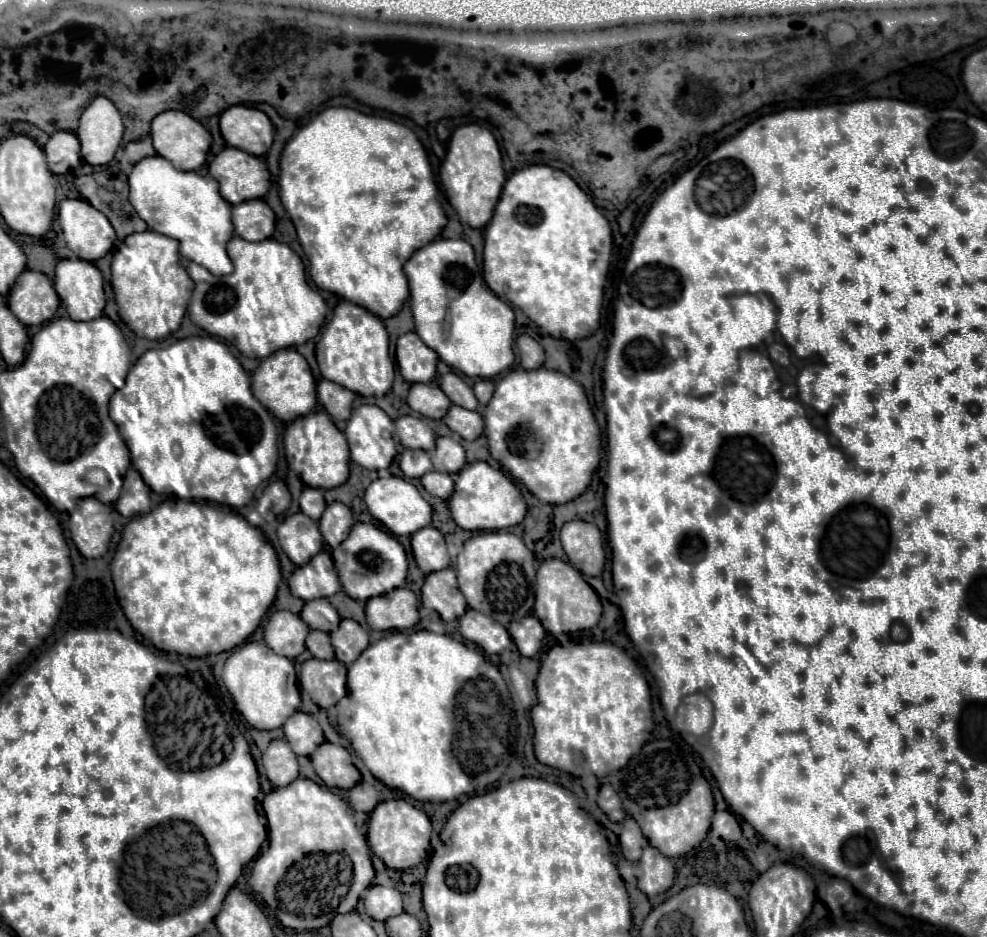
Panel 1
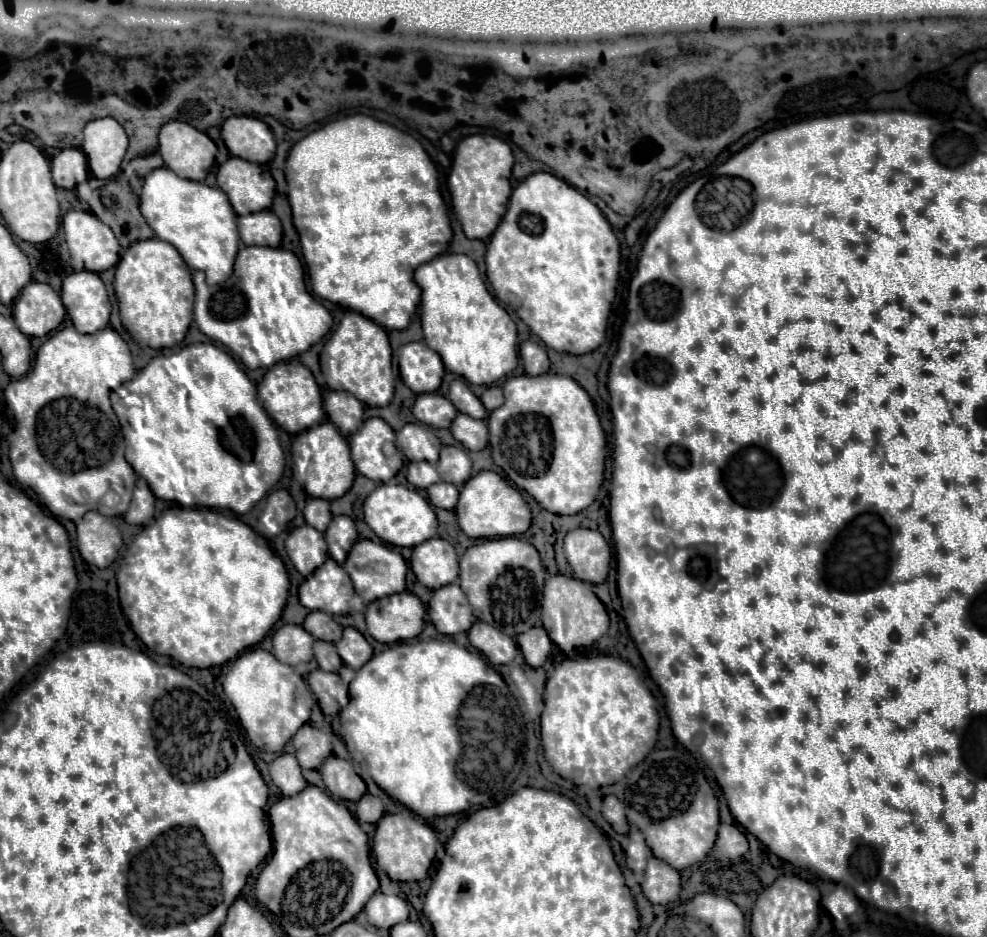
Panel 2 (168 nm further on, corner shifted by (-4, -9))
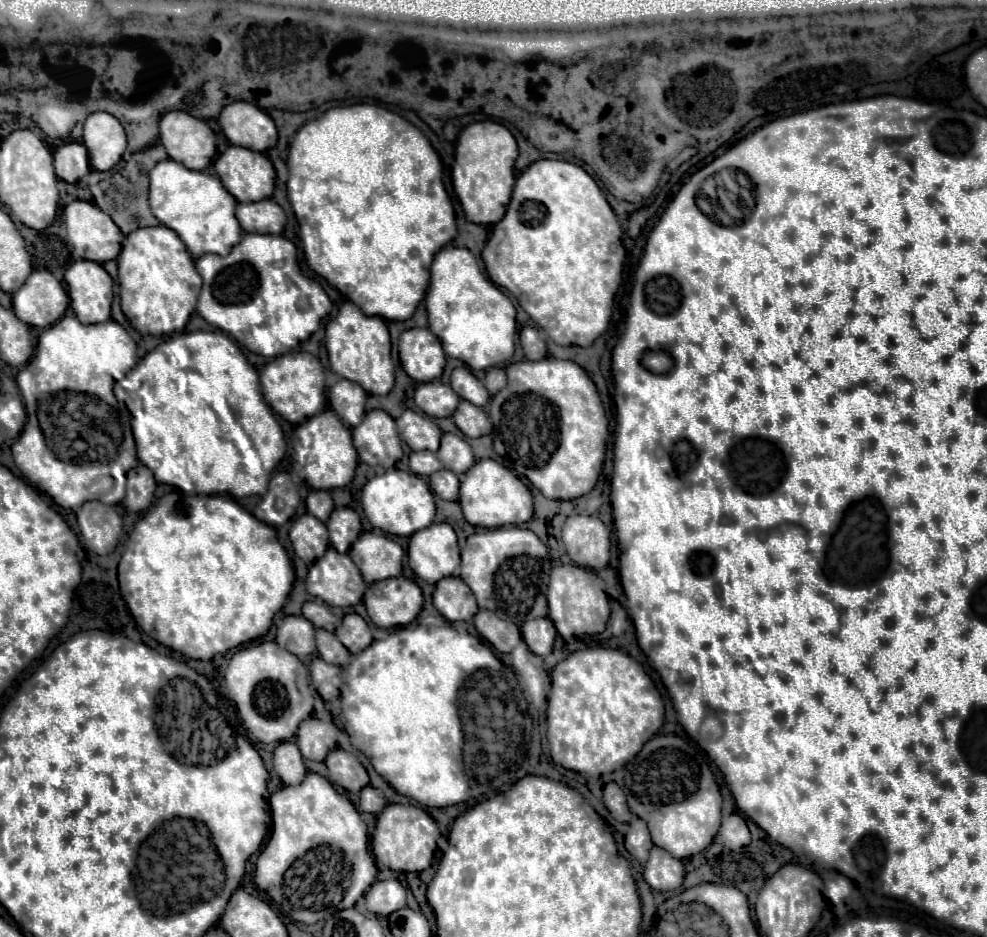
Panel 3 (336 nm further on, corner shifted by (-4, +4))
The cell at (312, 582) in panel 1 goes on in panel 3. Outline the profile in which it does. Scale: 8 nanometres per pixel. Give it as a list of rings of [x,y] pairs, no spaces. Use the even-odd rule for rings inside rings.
[[[333,547],[325,551],[321,559],[317,559],[307,573],[307,591],[313,597],[323,599],[335,607],[357,605],[367,589],[363,577],[353,565],[351,557],[345,553],[337,553]],[[349,561],[349,575],[347,575]]]

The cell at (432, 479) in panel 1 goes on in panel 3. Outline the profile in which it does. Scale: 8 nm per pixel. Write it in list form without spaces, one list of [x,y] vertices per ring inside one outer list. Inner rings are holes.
[[[437,471],[429,477],[429,485],[431,489],[441,497],[441,499],[449,499],[449,501],[455,501],[457,499],[457,493],[459,493],[459,479],[453,471]]]

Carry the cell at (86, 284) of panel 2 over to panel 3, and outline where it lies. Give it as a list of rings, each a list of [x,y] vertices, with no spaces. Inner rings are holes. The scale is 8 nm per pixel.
[[[75,261],[65,271],[71,307],[81,323],[103,323],[111,319],[113,279],[95,261]]]

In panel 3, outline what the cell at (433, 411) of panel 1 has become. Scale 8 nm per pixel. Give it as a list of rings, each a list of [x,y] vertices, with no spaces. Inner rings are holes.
[[[441,381],[421,383],[415,391],[415,405],[431,417],[451,417],[459,403],[457,393]]]

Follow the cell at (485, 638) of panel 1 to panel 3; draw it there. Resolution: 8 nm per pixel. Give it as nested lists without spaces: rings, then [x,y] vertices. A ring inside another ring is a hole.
[[[479,611],[473,617],[477,633],[487,639],[497,653],[511,653],[519,643],[521,643],[521,633],[519,627],[513,625],[511,621],[499,619],[495,613],[489,611]]]

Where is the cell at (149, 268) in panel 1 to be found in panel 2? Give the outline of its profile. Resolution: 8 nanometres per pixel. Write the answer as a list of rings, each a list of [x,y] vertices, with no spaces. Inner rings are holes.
[[[151,238],[131,244],[115,270],[115,294],[121,322],[141,346],[171,348],[183,342],[193,320],[195,288],[191,270],[169,242]]]

